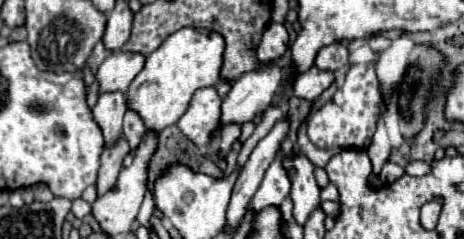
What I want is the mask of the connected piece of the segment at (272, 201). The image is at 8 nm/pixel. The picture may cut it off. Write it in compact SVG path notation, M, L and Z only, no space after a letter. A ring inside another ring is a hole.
M280 149L278 151L278 155L274 157L272 165L268 167L268 171L250 203L250 209L254 213L258 209L270 207L270 205L280 205L288 197L290 187L292 187L292 177L290 177L290 171L284 167L284 159L294 159L296 155L298 155L298 149L292 149L292 151Z

